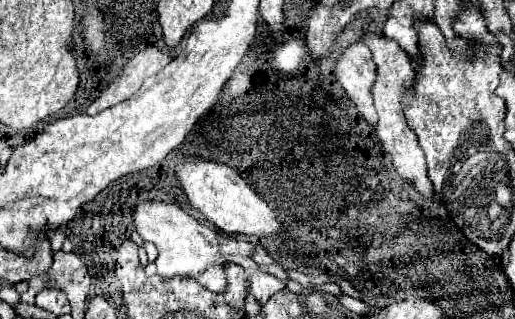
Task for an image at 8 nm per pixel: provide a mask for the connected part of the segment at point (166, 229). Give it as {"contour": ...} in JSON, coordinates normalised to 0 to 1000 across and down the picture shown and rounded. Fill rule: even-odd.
{"contour":[[[301,627],[266,633],[254,652],[254,683],[258,683],[258,721],[282,759],[297,759],[309,784],[309,803],[301,815],[309,865],[363,865],[383,878],[410,915],[437,909],[433,828],[445,821],[445,796],[487,803],[491,790],[487,759],[456,734],[425,727],[410,702],[386,702],[379,683],[371,683],[363,665],[355,665],[340,639],[301,633]]]}

